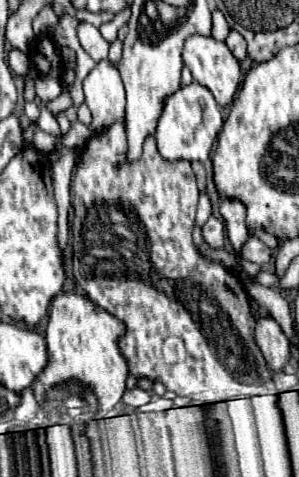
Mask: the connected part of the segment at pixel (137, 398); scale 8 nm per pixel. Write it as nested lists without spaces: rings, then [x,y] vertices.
[[[135,387],[131,391],[125,391],[125,395],[123,395],[123,403],[131,405],[131,407],[141,407],[141,405],[145,405],[149,401],[151,401],[151,395],[147,391],[139,389],[139,387]]]

